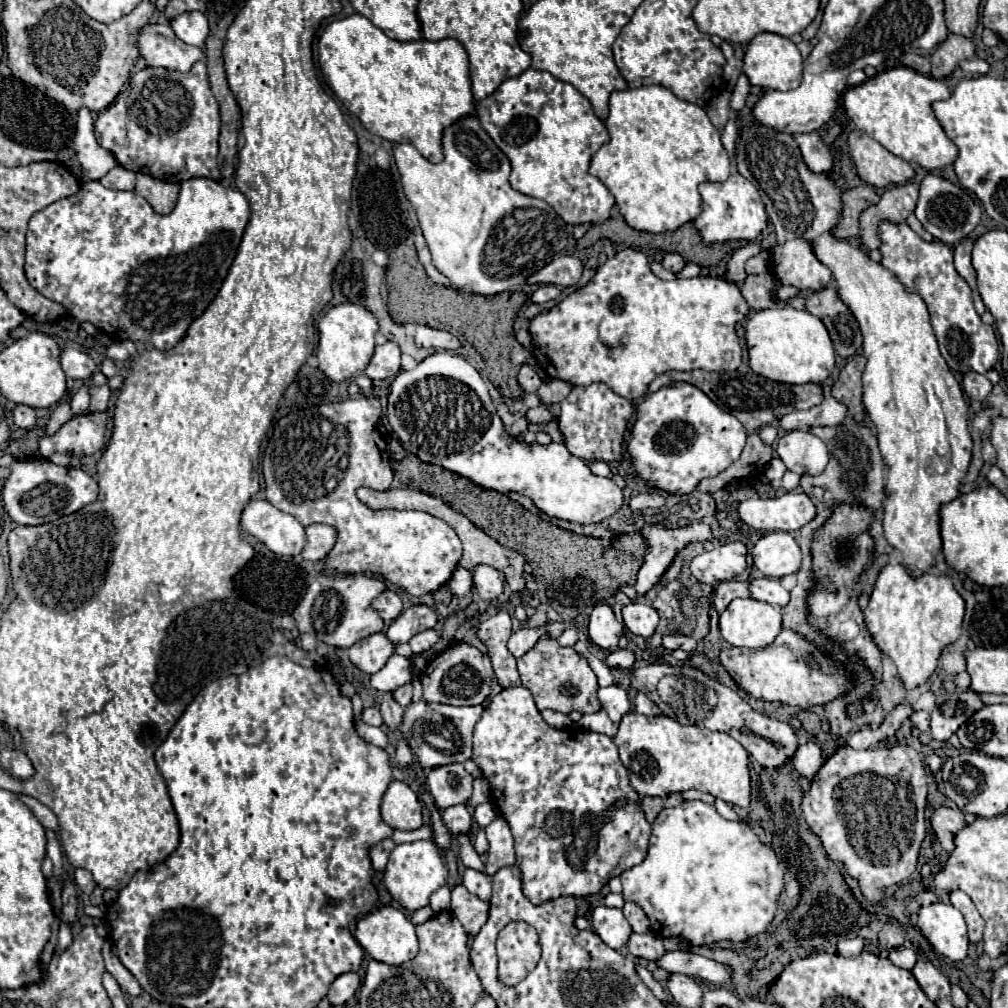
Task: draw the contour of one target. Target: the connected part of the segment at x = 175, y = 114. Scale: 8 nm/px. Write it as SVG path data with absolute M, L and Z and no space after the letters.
M197 61L187 73L143 67L131 77L129 87L123 91L121 101L127 107L125 131L115 131L115 143L101 133L103 147L113 151L119 165L169 183L191 177L221 179L217 169L219 105L209 89L205 61Z

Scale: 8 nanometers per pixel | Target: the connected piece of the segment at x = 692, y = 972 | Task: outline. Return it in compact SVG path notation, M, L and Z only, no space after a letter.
M665 951L663 957L655 959L657 967L669 971L669 973L683 973L687 977L703 979L713 985L723 985L731 981L729 969L721 963L715 963L713 959L693 955L687 951Z

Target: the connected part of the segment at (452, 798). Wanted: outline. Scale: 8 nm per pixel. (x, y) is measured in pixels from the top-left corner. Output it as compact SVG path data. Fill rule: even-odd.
M461 763L427 769L427 785L441 811L451 805L465 803L471 797L471 783L473 777L463 769Z

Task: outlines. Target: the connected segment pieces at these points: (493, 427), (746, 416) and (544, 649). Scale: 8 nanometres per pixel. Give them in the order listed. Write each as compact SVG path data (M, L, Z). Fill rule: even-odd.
M435 351L433 355L425 357L421 363L417 363L411 371L399 371L399 375L391 381L389 391L389 405L387 405L387 419L393 431L397 433L399 441L407 451L415 457L419 457L425 463L439 465L447 471L453 471L461 477L471 479L473 483L481 485L483 489L493 489L497 493L519 493L529 497L545 515L567 519L573 523L597 523L607 519L609 515L617 513L623 503L623 491L607 477L593 475L587 467L587 463L575 455L571 455L565 447L565 443L523 443L515 437L511 437L505 431L503 421L499 419L495 405L489 397L487 385L477 373L477 369L467 363L461 355L451 351Z
M667 371L665 377L669 383L673 381L687 381L695 387L699 387L705 395L709 395L723 411L735 415L741 425L747 429L747 433L755 433L759 427L769 425L773 421L779 421L791 411L797 409L809 409L813 405L819 405L823 399L823 391L819 383L805 383L805 385L787 385L769 381L757 373L707 373L707 371Z
M543 637L535 643L531 651L527 651L523 657L517 659L517 669L521 675L521 683L533 693L537 707L553 709L559 713L571 713L579 711L585 713L597 713L601 711L599 699L597 699L597 677L587 665L585 659L581 659L573 647L559 647L555 639Z

